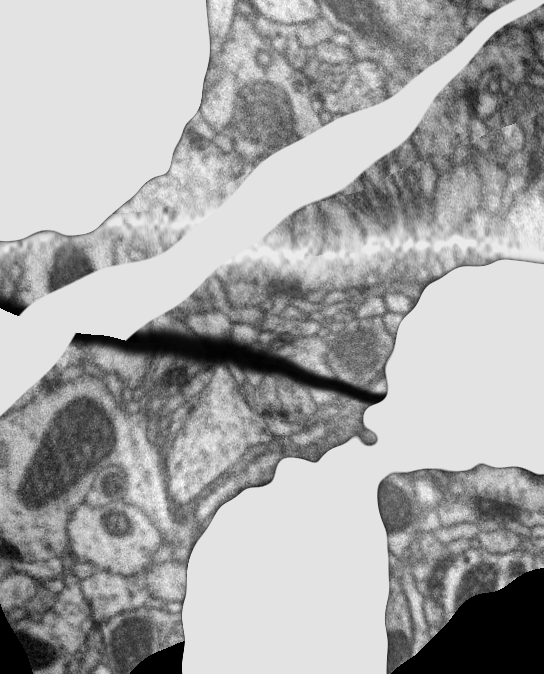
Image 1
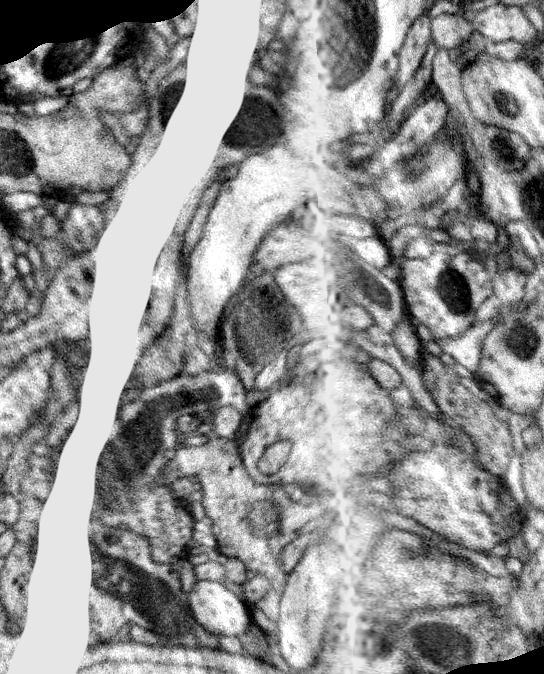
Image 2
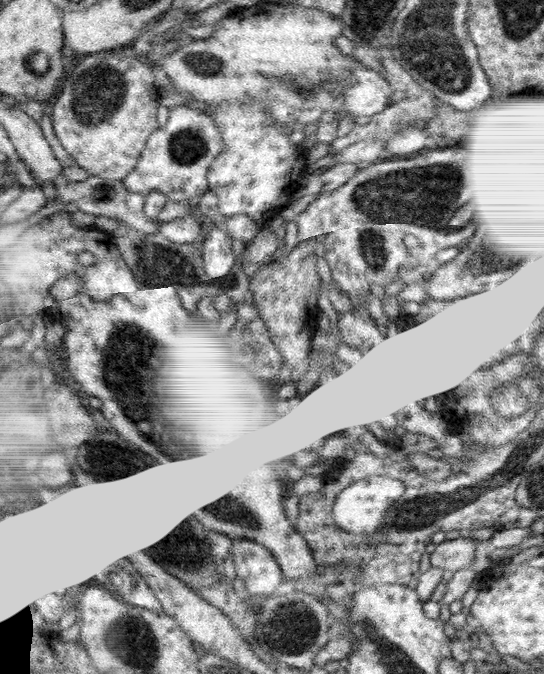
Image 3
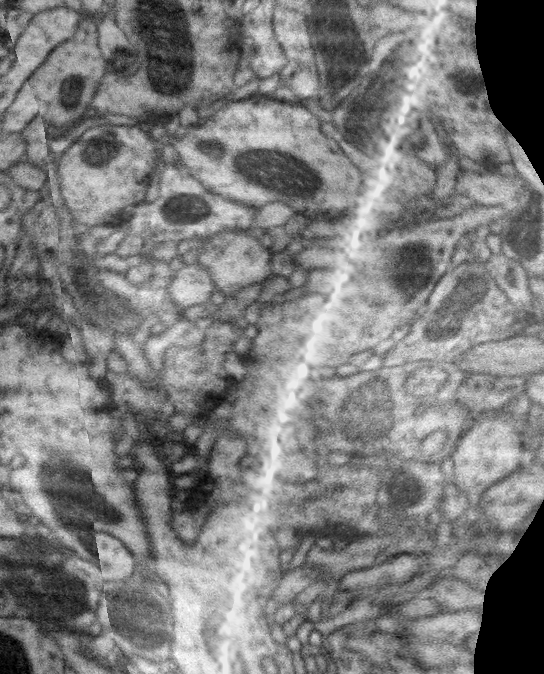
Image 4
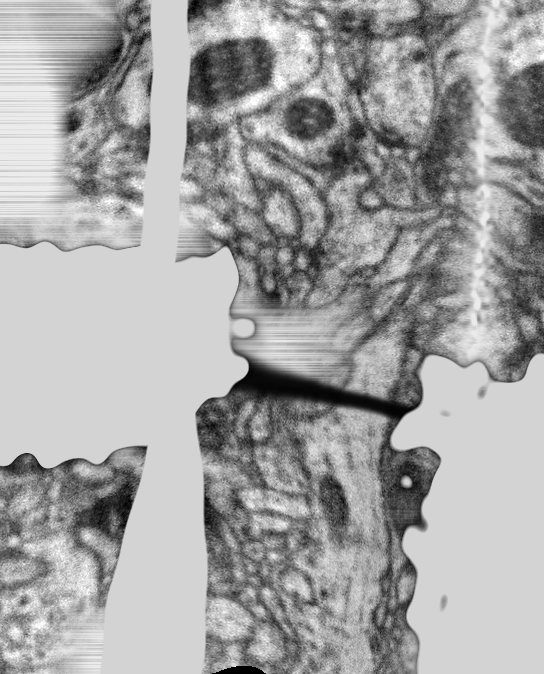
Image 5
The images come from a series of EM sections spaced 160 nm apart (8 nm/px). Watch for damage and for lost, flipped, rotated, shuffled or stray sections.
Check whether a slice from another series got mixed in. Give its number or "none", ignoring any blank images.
none

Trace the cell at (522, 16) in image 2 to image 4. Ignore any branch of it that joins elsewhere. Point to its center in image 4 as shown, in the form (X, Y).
(44, 31)

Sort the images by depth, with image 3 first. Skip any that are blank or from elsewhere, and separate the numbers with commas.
3, 4, 5, 1, 2

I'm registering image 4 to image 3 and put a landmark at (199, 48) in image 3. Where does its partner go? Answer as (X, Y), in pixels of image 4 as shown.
(204, 136)

